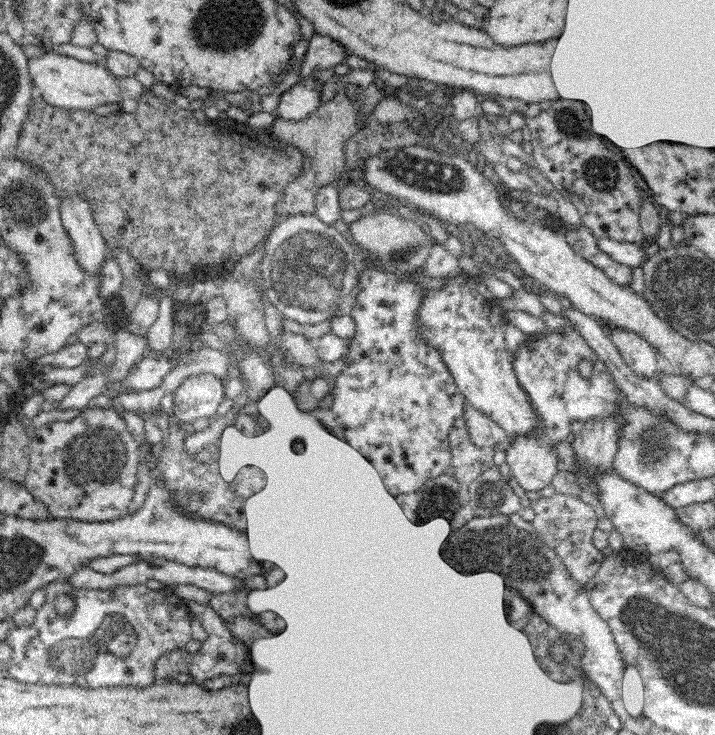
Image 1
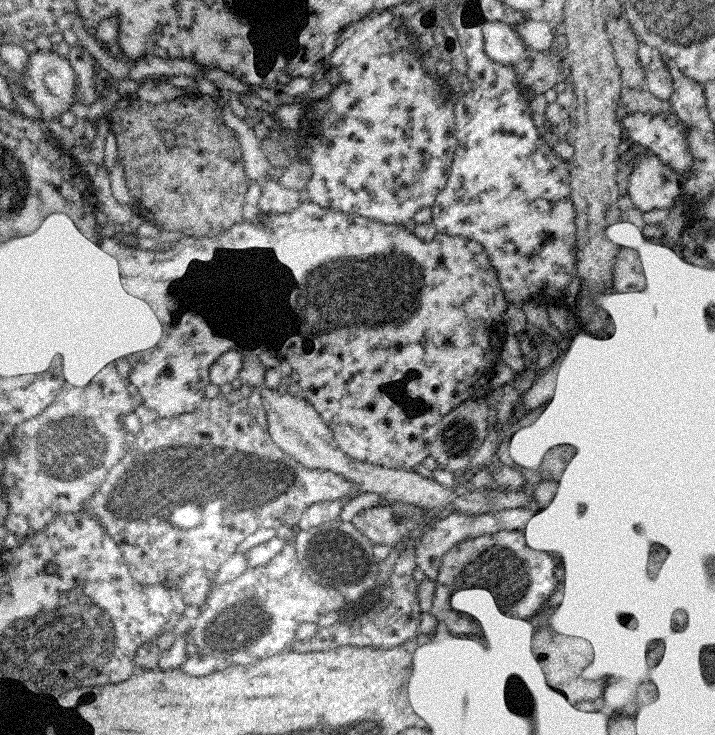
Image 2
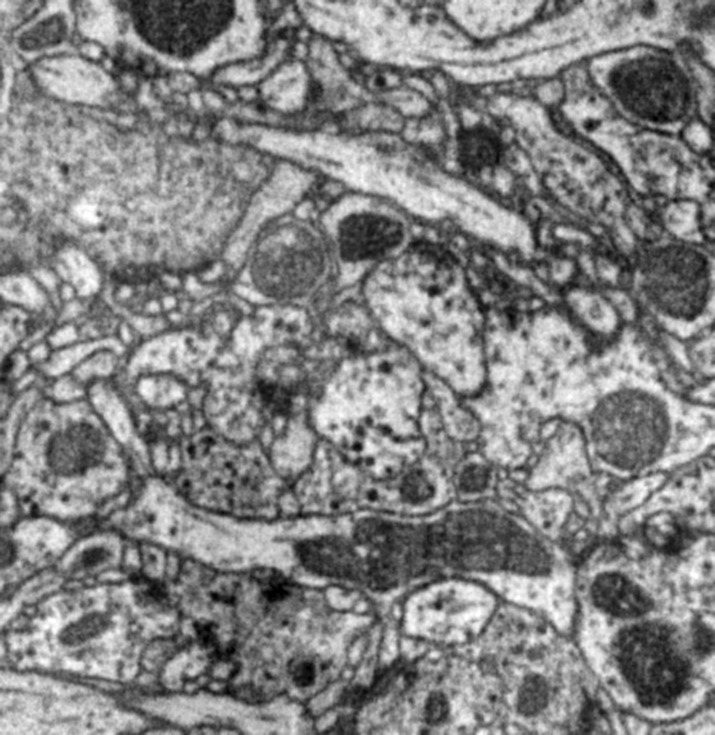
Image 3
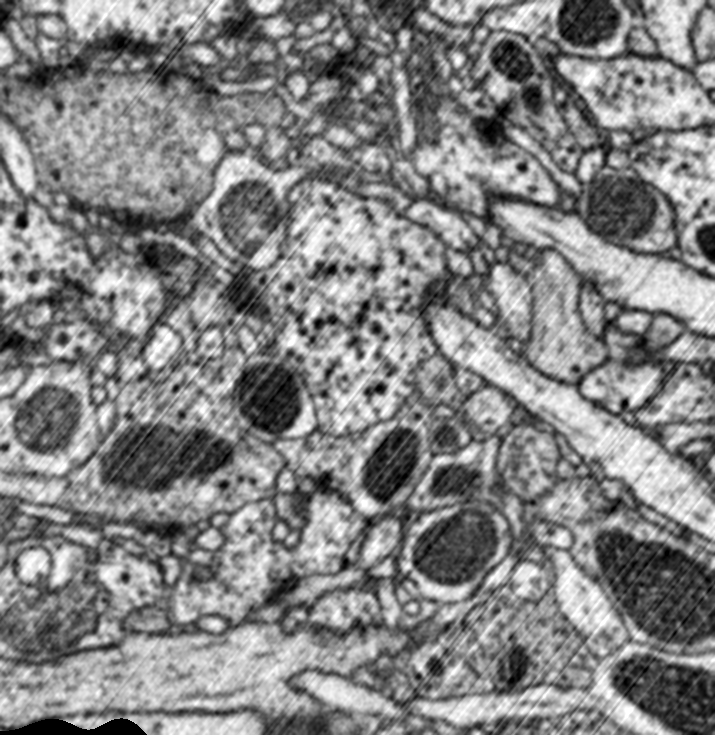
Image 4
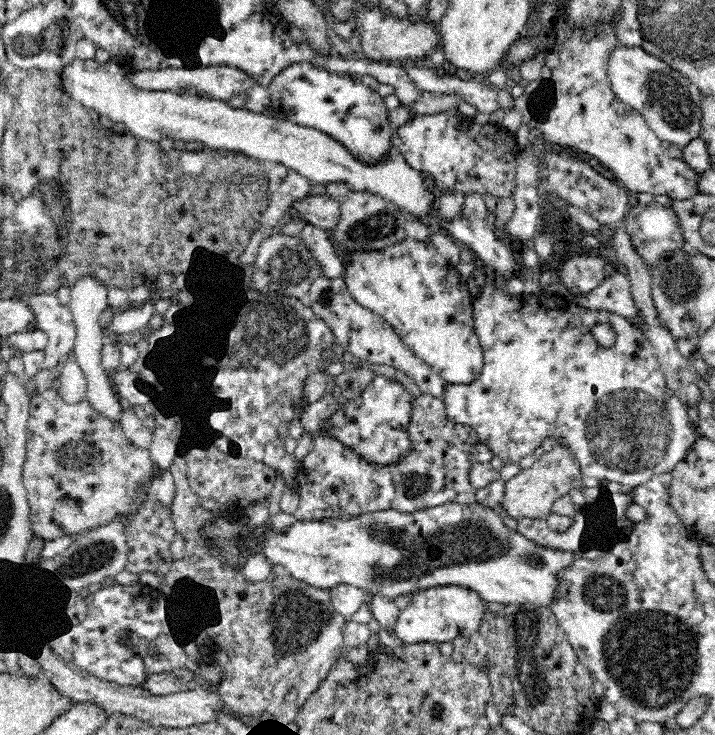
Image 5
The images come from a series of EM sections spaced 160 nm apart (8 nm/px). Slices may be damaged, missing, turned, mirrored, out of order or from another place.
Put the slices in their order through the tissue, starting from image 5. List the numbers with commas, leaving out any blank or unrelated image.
5, 3, 1, 4, 2

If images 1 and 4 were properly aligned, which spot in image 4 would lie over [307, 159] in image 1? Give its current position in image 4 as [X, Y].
[242, 110]

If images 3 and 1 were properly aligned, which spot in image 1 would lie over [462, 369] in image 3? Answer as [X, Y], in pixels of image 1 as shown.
[483, 385]

